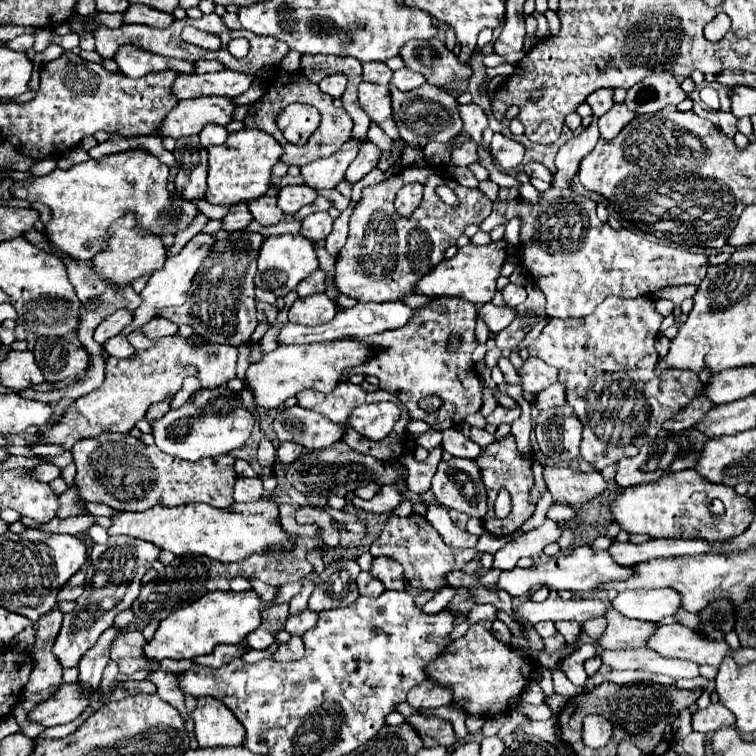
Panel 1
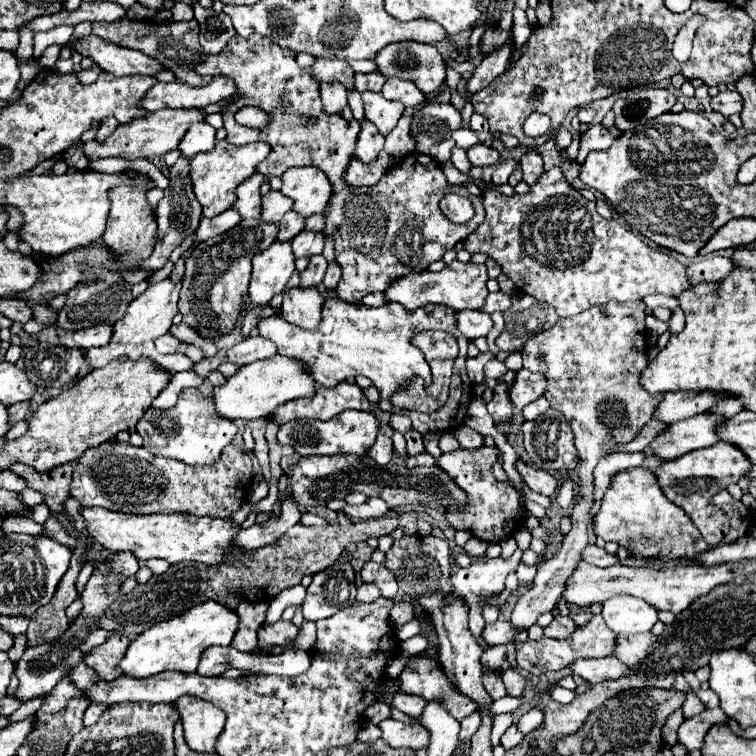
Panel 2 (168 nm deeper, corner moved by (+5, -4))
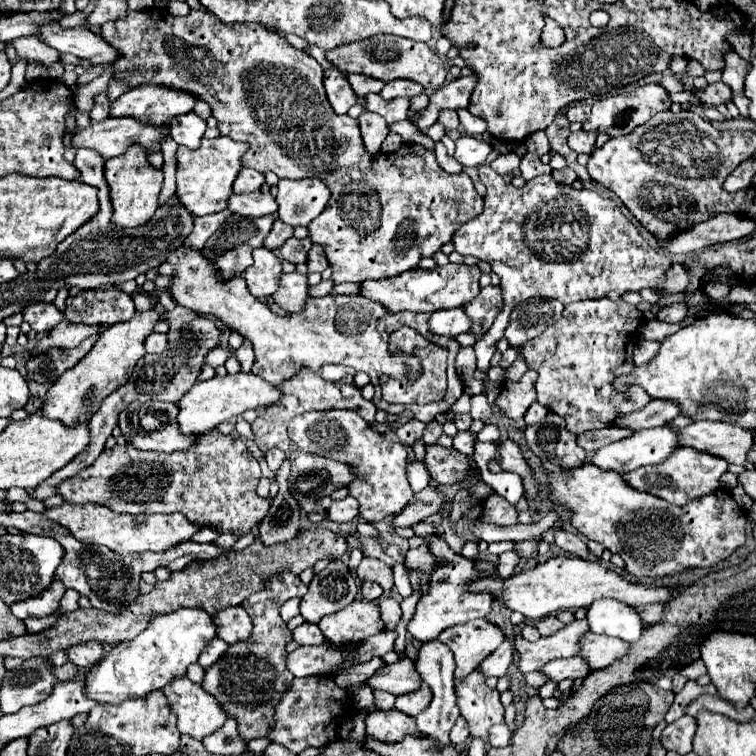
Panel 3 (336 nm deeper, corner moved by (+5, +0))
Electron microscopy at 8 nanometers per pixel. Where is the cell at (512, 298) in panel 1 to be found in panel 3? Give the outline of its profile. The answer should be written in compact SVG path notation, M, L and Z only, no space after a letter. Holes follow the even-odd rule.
M498 286L482 288L480 296L464 306L466 314L474 320L474 330L470 330L470 332L476 334L476 338L480 338L492 326L494 318L498 316L498 312L502 308L504 308L502 290Z

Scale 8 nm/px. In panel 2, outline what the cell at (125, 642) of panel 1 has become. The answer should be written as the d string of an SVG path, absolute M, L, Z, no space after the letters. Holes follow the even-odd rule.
M122 634L110 636L104 644L92 648L88 654L84 654L84 662L96 672L100 680L114 680L114 676L120 676L118 662L122 660L130 640Z

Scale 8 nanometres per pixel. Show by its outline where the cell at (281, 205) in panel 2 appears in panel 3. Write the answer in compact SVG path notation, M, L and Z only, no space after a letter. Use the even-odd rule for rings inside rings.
M258 190L258 192L246 194L246 196L232 194L228 208L230 208L234 214L256 218L256 216L276 214L276 212L278 212L278 202L276 202L276 198L274 198L270 192L260 192L260 190Z

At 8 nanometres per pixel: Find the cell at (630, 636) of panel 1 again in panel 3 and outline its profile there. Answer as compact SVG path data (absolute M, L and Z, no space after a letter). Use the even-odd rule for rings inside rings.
M574 620L572 624L564 626L556 634L540 638L536 642L518 638L516 640L516 652L520 656L518 670L526 674L532 670L540 670L544 664L556 658L568 658L580 654L580 640L588 632L590 632L588 620Z

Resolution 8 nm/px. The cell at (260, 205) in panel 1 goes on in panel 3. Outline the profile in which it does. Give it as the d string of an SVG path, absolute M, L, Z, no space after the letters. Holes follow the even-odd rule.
M242 168L238 174L238 180L234 182L234 194L248 194L260 188L264 182L264 174L252 170L252 168Z

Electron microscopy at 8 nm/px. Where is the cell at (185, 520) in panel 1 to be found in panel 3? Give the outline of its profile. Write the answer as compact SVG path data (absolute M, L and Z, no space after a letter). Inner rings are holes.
M60 504L56 508L46 510L46 518L54 524L60 524L74 534L74 538L90 544L102 544L118 554L130 554L130 552L166 552L174 544L180 544L182 540L190 540L200 526L190 522L180 512L174 514L120 514L100 504Z

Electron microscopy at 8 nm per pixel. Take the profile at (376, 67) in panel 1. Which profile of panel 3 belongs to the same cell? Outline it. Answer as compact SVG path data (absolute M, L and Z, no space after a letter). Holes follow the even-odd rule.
M348 74L348 82L358 96L366 96L370 92L380 92L384 88L382 80L376 80L376 78L370 78L364 74Z

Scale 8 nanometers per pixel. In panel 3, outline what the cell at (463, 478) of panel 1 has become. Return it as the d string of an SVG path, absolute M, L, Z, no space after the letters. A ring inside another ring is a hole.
M294 450L290 454L290 462L290 492L298 502L318 502L320 498L330 496L334 490L356 480L354 468L350 464L342 464L332 458Z

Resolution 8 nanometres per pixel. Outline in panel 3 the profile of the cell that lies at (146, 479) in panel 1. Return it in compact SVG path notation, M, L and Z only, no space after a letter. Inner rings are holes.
M212 430L198 440L194 452L162 454L138 450L132 444L104 448L92 466L66 478L58 486L58 494L72 504L94 502L114 512L182 512L200 526L216 526L220 532L244 536L270 508L270 500L256 494L260 476L260 464L240 436Z

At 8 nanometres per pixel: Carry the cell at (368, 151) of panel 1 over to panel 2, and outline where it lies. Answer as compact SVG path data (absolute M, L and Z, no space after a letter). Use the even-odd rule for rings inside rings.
M364 118L356 142L356 158L362 160L364 164L370 164L376 160L382 148L384 148L384 136L378 132L378 128L374 128L374 124L370 124L370 120Z

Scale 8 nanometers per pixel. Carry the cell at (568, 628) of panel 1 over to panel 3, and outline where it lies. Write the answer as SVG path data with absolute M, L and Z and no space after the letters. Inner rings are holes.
M550 614L550 616L544 616L542 620L538 620L538 622L536 622L536 628L540 630L542 636L550 636L550 634L562 630L564 624L562 624L554 614Z

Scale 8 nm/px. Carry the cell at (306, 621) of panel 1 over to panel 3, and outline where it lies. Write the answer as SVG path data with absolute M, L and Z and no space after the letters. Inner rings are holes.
M292 572L270 576L264 588L262 592L252 594L242 602L254 622L250 640L232 644L226 650L226 656L218 660L218 664L206 668L206 676L202 680L202 688L216 696L228 716L234 716L238 720L238 728L242 728L242 736L246 736L248 742L252 738L266 736L266 720L270 720L272 706L278 704L282 692L286 690L286 684L290 684L290 680L294 678L290 676L290 672L286 672L286 644L292 640L292 632L280 618L280 606L289 597L302 598L308 591L308 585Z

